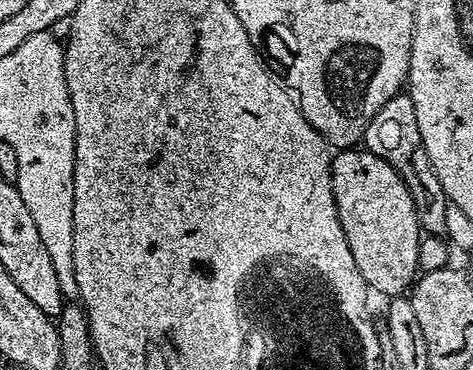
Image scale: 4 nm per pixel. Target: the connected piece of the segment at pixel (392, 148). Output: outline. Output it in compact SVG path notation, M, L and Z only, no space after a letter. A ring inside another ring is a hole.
M411 95L389 98L389 102L385 102L368 122L362 143L366 151L377 154L377 158L389 162L389 166L401 174L415 203L420 229L428 236L446 237L445 210L449 201L441 186L441 178L437 178L437 170L433 170L433 162L429 162L429 154L425 154L425 142L421 142L421 129L417 126L417 106Z

